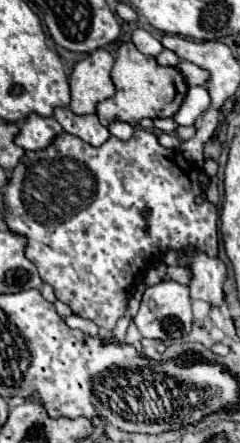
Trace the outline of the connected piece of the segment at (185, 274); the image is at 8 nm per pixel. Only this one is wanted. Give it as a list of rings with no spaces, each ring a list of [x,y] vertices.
[[[169,266],[167,268],[167,276],[171,278],[171,280],[175,280],[175,282],[179,282],[179,284],[189,284],[191,282],[191,270],[187,268],[187,266]]]

